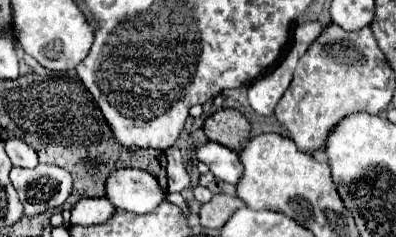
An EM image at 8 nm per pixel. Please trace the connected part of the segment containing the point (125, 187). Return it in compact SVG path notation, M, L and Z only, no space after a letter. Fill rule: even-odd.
M122 167L106 179L106 199L116 207L130 213L148 213L164 201L166 193L160 191L158 181L146 171Z

